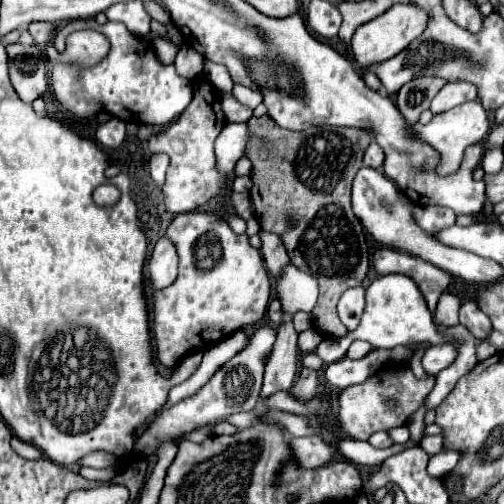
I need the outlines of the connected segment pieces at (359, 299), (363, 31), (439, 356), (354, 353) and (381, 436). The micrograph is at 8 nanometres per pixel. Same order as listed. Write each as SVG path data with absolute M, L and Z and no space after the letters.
M355 286L355 288L349 288L341 298L339 298L339 304L337 304L337 310L339 310L339 318L341 322L349 328L349 330L355 330L359 320L361 320L361 314L365 310L365 286Z
M395 4L395 6L391 6L391 10L387 10L385 14L369 20L367 24L361 24L355 30L355 34L351 38L351 48L353 48L355 62L363 70L367 70L375 64L381 64L381 62L393 58L395 54L405 50L413 42L413 38L423 34L425 22L427 22L427 12L419 6L415 6L415 4Z
M449 344L445 346L431 346L423 356L423 368L427 374L439 374L443 368L451 366L457 358L457 350Z
M355 340L355 342L349 346L349 350L347 350L347 356L349 356L351 360L361 360L361 358L365 358L365 356L367 356L371 350L373 350L373 346L371 346L369 342Z
M377 432L377 434L373 434L373 436L369 438L369 444L375 446L375 448L389 448L389 446L393 446L395 442L391 440L389 432Z

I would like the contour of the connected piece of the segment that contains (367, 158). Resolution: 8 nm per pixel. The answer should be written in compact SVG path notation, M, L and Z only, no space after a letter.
M375 142L369 144L369 148L365 150L365 156L363 156L363 164L377 168L377 170L383 166L383 150L379 144L375 144Z

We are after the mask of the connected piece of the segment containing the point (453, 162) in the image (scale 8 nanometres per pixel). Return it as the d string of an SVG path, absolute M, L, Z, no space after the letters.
M473 100L473 102L465 102L449 112L443 112L443 114L437 114L433 116L433 120L429 124L413 124L411 126L415 130L415 134L425 140L427 144L431 144L439 154L441 154L441 162L439 162L439 174L453 174L457 170L457 166L461 164L461 158L463 158L463 152L467 146L471 144L477 144L485 138L485 134L489 134L489 116L485 112L485 108L481 106L479 100Z

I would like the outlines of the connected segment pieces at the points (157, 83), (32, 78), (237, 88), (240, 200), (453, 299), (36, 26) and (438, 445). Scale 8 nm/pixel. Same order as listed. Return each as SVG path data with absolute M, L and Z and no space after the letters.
M71 20L59 32L57 38L67 38L81 28L93 28L105 34L111 42L109 54L95 66L79 68L75 64L55 62L51 68L51 86L55 98L77 118L91 118L105 110L125 122L139 122L147 126L165 126L177 118L189 106L193 98L191 82L181 78L173 66L165 66L151 50L147 38L139 38L127 30L121 22L97 24L95 20Z
M11 66L9 76L15 92L25 102L33 102L35 98L41 98L47 92L47 70L15 70Z
M235 84L235 86L233 86L233 94L235 94L235 98L237 98L241 104L245 104L245 106L249 106L249 108L255 108L257 104L263 102L263 96L261 96L257 90L247 88L247 86L243 86L243 84Z
M231 194L231 204L233 204L233 210L235 214L239 214L243 220L249 220L253 218L253 204L249 200L249 194Z
M441 294L439 302L437 302L437 308L435 308L435 322L439 326L457 326L459 320L457 320L457 310L459 310L459 298L455 294Z
M33 22L27 26L35 44L45 44L49 40L49 34L53 28L55 28L55 24L51 24L51 22Z
M437 434L437 436L425 436L423 440L421 440L421 446L427 450L427 454L437 454L437 452L441 452L441 448L443 448L443 438Z

